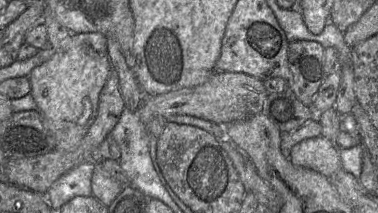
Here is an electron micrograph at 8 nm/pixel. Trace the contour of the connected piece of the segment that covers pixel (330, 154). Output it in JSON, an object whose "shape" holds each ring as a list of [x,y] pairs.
{"shape":[[[323,136],[302,140],[291,150],[293,165],[308,168],[331,179],[341,169],[339,148]]]}

